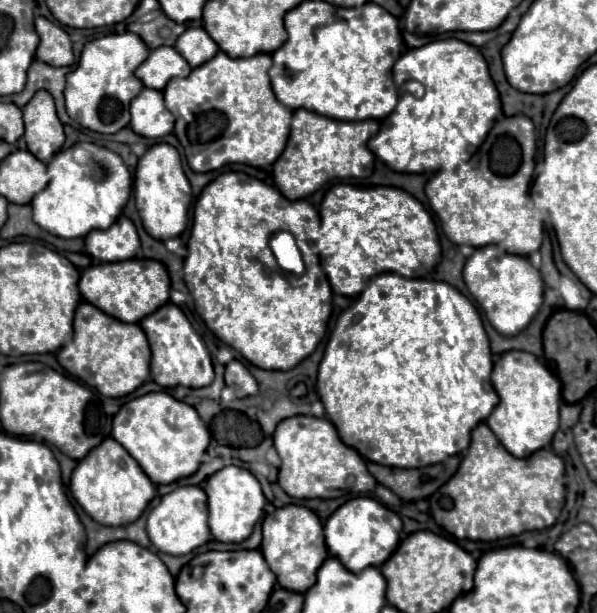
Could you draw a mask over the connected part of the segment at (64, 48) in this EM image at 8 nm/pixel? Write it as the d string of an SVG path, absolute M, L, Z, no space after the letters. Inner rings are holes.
M45 16L35 18L35 30L41 38L37 46L37 60L53 64L53 66L71 66L73 64L73 50L69 34L57 26L55 22L47 20Z

